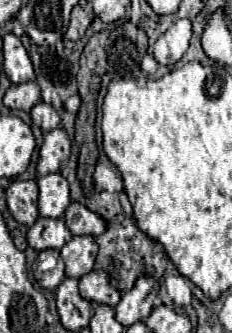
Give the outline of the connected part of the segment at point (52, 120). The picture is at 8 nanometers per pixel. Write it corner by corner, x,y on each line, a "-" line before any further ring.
39,102
39,104
33,106
33,110
31,110
31,120
33,120
35,126
41,128
43,134
59,128
59,124
61,124
61,118
59,118
59,114
55,112
55,108
53,108
51,104
45,104
45,102

